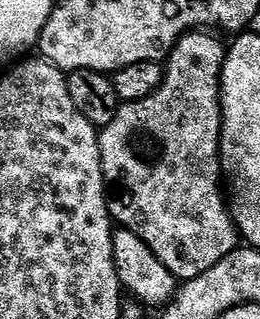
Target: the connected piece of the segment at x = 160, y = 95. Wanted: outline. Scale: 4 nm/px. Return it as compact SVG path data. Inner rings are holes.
M212 29L187 31L166 57L164 80L159 89L142 101L121 105L114 121L100 131L109 213L123 230L133 231L146 241L154 257L174 273L177 281L202 277L206 269L214 269L222 257L238 246L236 222L222 190L220 170L220 74L224 68L226 43L219 37Z

